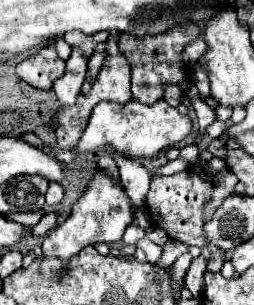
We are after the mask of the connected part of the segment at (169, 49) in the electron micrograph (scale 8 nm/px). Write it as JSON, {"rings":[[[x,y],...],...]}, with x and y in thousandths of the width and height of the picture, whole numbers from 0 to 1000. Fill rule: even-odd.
{"rings":[[[740,75],[732,89],[724,82],[685,89],[646,115],[575,115],[567,128],[480,108],[469,121],[469,161],[504,193],[512,226],[520,226],[520,318],[567,344],[591,344],[646,318],[654,279],[724,272],[740,259],[740,233],[732,233],[740,213],[717,200],[717,174],[740,141],[787,121],[787,108],[795,102],[756,75]]]}

